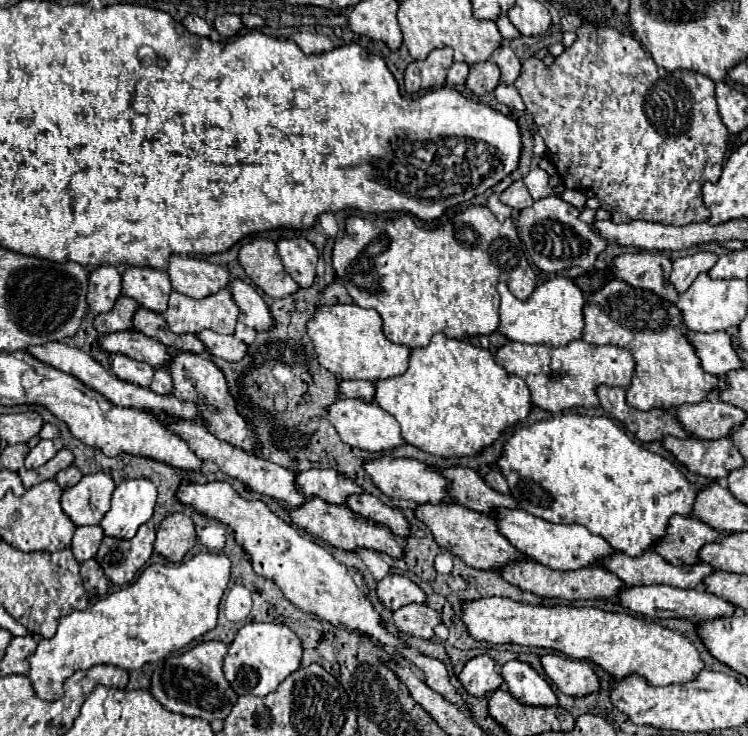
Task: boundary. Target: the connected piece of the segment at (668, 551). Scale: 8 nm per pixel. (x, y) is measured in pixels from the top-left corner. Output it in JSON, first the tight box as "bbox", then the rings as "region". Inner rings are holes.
{"bbox":[654,515,722,565],"region":[[[674,515],[668,525],[668,535],[654,549],[672,565],[700,563],[698,551],[708,543],[720,543],[722,535],[696,517]]]}

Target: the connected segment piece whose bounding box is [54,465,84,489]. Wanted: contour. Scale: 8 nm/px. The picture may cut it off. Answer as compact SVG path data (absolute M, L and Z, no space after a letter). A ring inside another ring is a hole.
M66 467L64 471L60 471L54 479L60 483L60 487L64 487L64 489L70 489L70 487L74 487L80 479L82 479L84 475L82 475L82 471L78 469L78 467Z

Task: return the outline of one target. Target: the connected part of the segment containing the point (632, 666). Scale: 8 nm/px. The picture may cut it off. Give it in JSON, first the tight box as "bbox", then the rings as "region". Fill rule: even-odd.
{"bbox":[462,597,704,687],"region":[[[502,597],[470,601],[464,603],[462,609],[462,621],[476,641],[554,649],[572,659],[588,659],[616,679],[638,675],[644,677],[648,685],[658,687],[694,681],[704,669],[700,653],[688,637],[628,613],[608,613],[594,607],[524,605]]]}

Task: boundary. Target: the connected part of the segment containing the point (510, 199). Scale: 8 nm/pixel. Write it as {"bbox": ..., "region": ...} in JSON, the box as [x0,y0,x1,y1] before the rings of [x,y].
{"bbox":[500,181,534,211],"region":[[[522,181],[512,183],[512,185],[500,195],[500,201],[502,201],[504,205],[510,205],[512,209],[518,209],[518,211],[522,211],[522,209],[526,209],[526,207],[532,207],[532,203],[534,203],[534,199],[530,197],[530,193],[528,193],[528,189],[524,187]]]}

